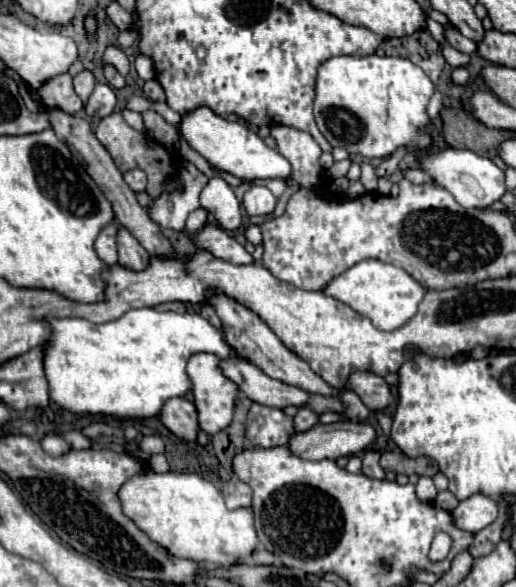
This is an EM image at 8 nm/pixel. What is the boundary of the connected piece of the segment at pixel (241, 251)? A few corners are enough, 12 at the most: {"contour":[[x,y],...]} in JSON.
{"contour":[[214,224],[190,238],[216,258],[254,264],[226,230]]}

